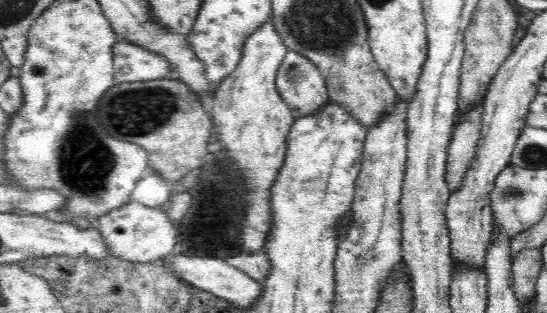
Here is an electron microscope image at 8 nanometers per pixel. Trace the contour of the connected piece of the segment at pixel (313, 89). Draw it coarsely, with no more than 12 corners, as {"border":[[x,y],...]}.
{"border":[[287,51],[276,85],[294,119],[330,100],[320,70]]}

